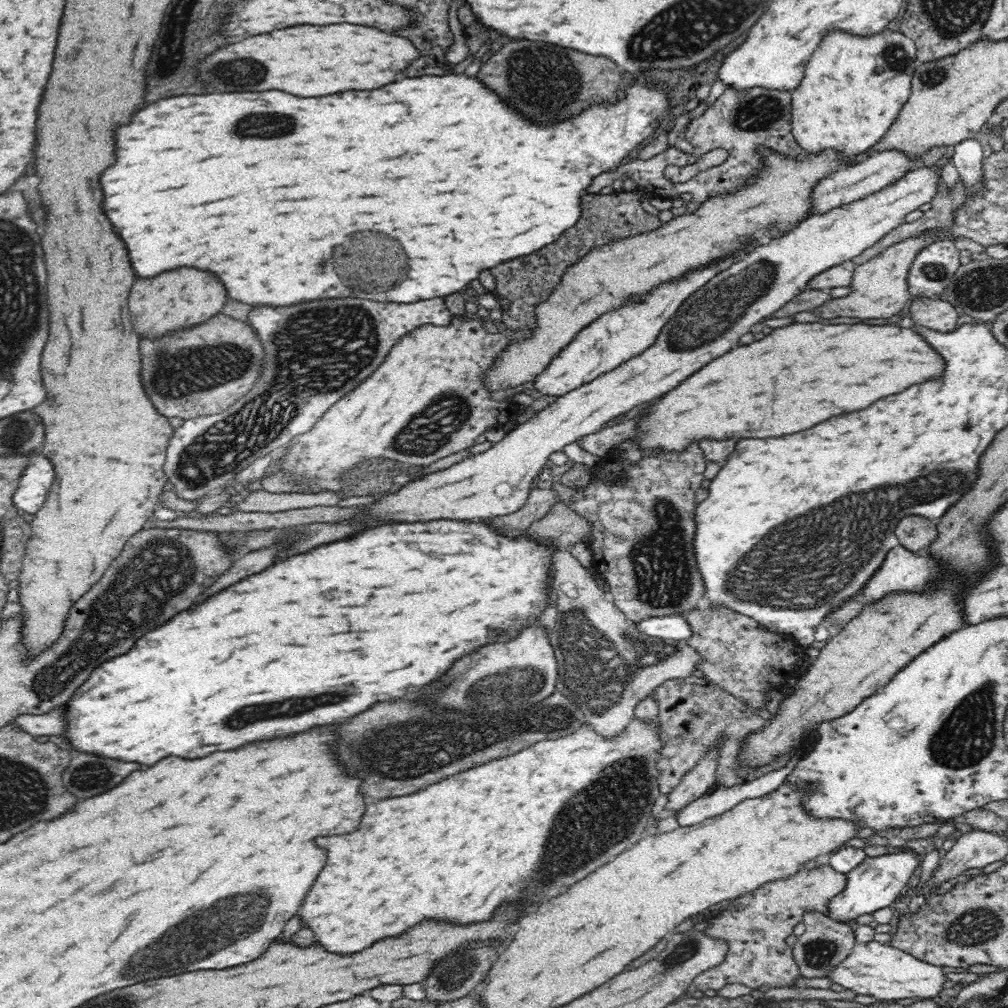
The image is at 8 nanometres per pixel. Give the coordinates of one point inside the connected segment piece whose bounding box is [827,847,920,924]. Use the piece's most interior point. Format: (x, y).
(876, 882)

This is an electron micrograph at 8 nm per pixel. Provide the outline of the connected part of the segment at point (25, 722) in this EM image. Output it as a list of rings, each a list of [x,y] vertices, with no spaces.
[[[60,708],[46,714],[21,714],[11,724],[19,726],[24,732],[32,735],[32,737],[59,736],[66,728],[64,710],[60,710]]]

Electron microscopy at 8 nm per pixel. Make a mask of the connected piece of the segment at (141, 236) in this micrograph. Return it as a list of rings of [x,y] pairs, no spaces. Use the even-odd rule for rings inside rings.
[[[448,74],[448,76],[420,76],[420,78],[404,78],[400,82],[388,84],[384,88],[372,90],[372,92],[338,92],[332,96],[320,96],[320,98],[300,98],[300,96],[290,96],[286,92],[224,92],[224,94],[204,94],[204,96],[172,96],[172,98],[162,98],[158,102],[152,102],[148,106],[144,106],[140,112],[136,112],[136,116],[132,116],[132,120],[120,128],[116,128],[116,162],[104,170],[104,176],[100,176],[100,186],[104,192],[104,202],[102,208],[106,210],[108,220],[114,226],[114,232],[120,232],[120,238],[124,240],[126,248],[128,248],[128,256],[130,262],[134,266],[134,272],[138,278],[154,278],[166,270],[174,270],[174,268],[200,268],[200,270],[208,270],[212,274],[216,274],[222,284],[226,286],[226,292],[230,298],[242,302],[242,304],[264,304],[264,306],[292,306],[292,304],[302,304],[308,300],[326,300],[326,298],[366,298],[366,300],[376,300],[376,302],[394,302],[394,303],[414,303],[419,300],[428,300],[434,297],[450,296],[452,292],[459,293],[462,288],[472,282],[474,278],[478,278],[478,274],[482,270],[488,270],[500,262],[506,260],[516,260],[524,256],[530,256],[533,252],[539,251],[540,248],[547,244],[553,243],[562,235],[562,232],[567,231],[570,227],[574,227],[580,218],[580,196],[586,190],[586,186],[590,186],[592,178],[610,170],[612,166],[616,166],[624,156],[628,156],[634,148],[641,142],[644,142],[648,136],[654,134],[654,130],[660,126],[658,120],[662,120],[667,116],[668,101],[662,88],[654,86],[648,88],[648,82],[642,84],[634,84],[626,90],[626,98],[620,100],[618,104],[608,104],[608,106],[592,106],[588,110],[584,110],[582,114],[578,114],[572,120],[560,122],[556,126],[536,126],[530,120],[524,120],[522,116],[518,116],[516,110],[508,108],[508,104],[504,104],[494,92],[490,92],[486,86],[482,86],[476,78],[468,78],[464,74]],[[372,252],[380,252],[380,260],[372,260]]]

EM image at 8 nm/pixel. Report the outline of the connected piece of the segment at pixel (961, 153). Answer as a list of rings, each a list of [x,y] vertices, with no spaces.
[[[980,136],[968,138],[968,140],[962,140],[962,142],[959,142],[954,146],[954,153],[950,161],[955,164],[959,178],[965,186],[966,195],[978,194],[978,191],[976,190],[978,190],[978,188],[982,188],[982,162],[985,158],[982,151],[984,149],[983,139]]]

